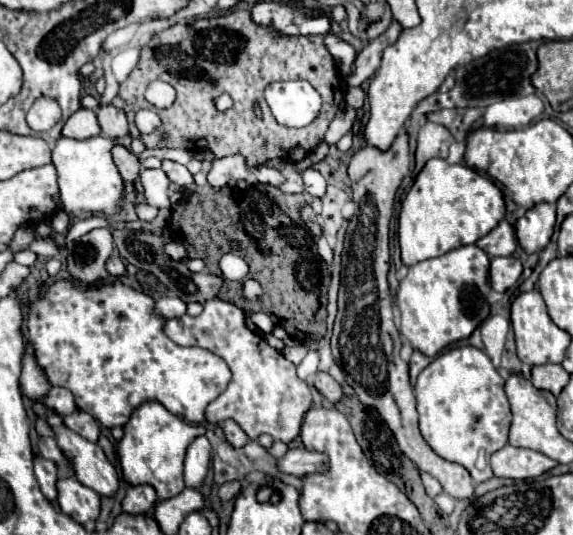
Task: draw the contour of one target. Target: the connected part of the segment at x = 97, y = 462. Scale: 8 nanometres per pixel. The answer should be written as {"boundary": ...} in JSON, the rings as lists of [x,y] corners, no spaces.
{"boundary":[[[49,415],[47,421],[55,429],[55,439],[61,451],[71,459],[75,477],[101,497],[113,497],[121,485],[121,479],[117,469],[107,461],[103,449],[97,443],[91,443],[67,429],[61,423],[61,417]]]}

